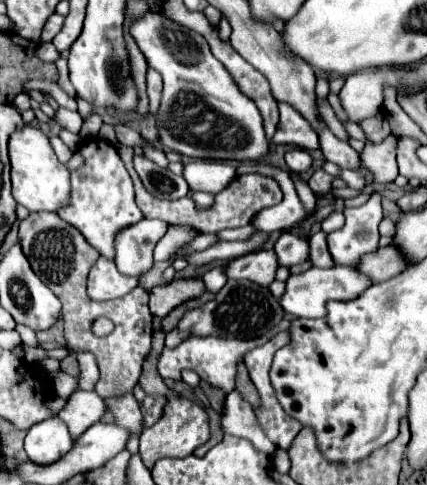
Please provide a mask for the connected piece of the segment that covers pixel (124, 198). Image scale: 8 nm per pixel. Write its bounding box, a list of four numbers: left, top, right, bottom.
[56,137,144,259]

